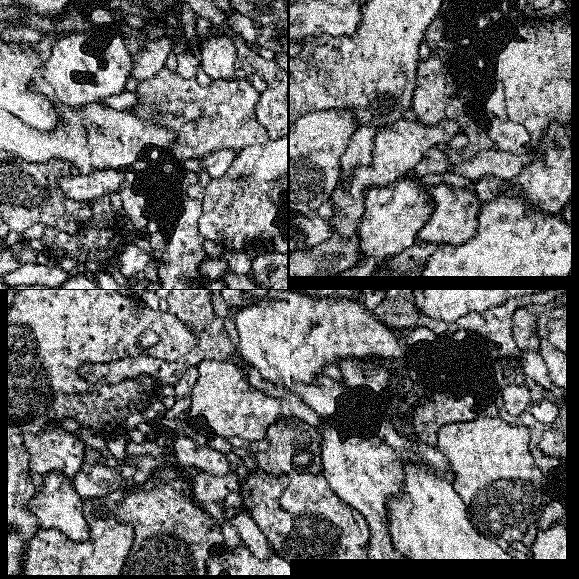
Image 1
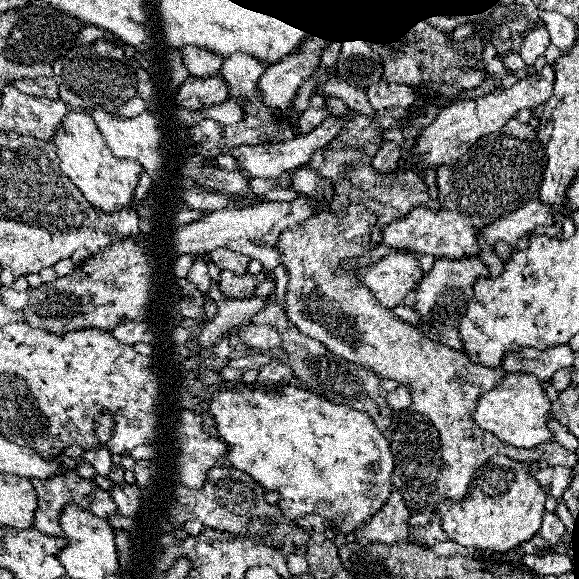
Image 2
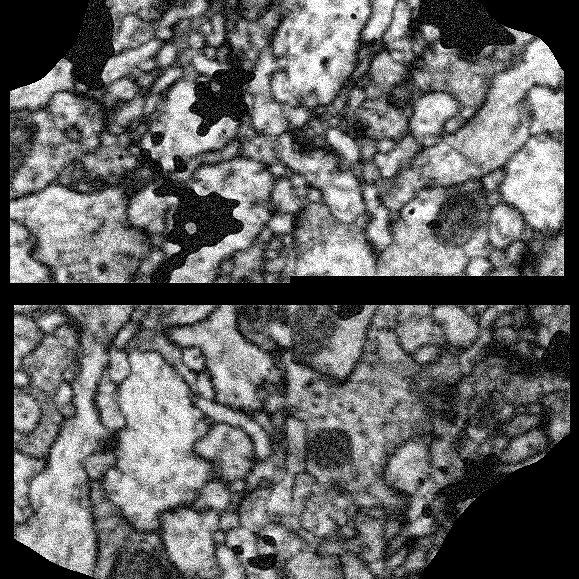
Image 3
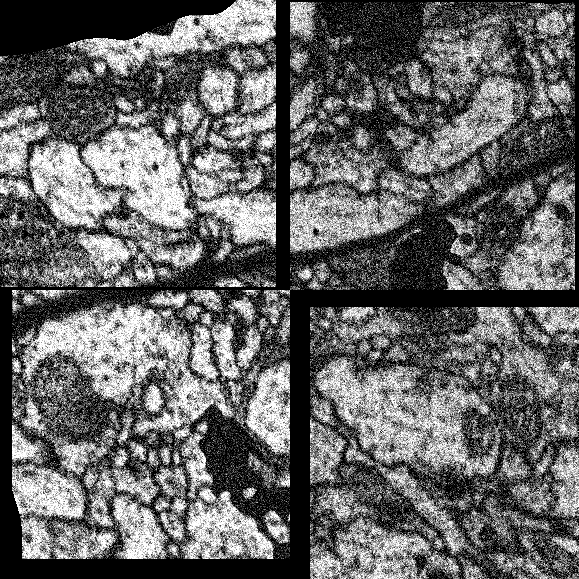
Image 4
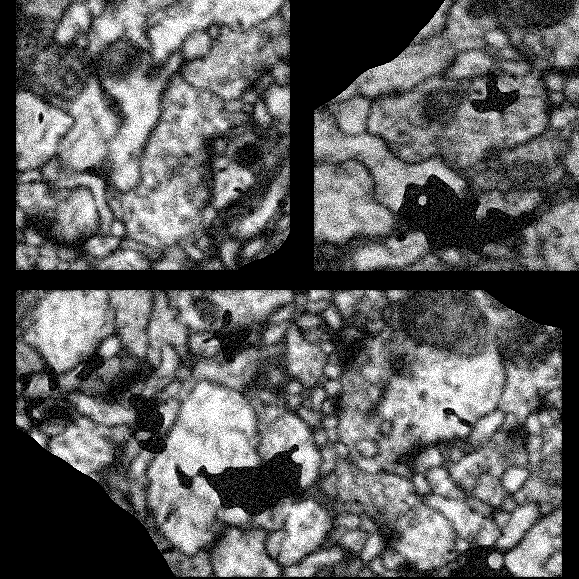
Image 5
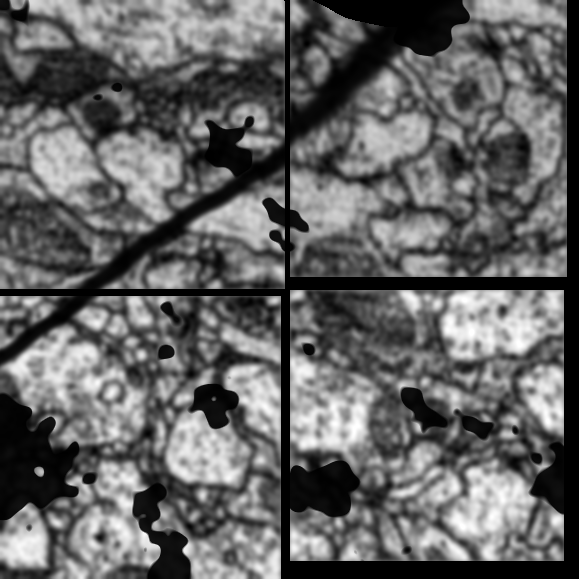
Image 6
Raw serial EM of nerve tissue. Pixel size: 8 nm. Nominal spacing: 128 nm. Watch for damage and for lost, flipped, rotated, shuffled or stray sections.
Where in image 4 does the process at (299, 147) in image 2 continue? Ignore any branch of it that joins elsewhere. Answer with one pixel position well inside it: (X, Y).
(296, 174)

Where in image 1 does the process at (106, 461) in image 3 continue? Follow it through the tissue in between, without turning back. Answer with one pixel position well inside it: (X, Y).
(526, 330)

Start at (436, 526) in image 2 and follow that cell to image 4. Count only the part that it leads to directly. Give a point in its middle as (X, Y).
(536, 497)

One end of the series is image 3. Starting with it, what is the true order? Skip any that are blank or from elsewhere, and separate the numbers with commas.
3, 1, 5, 6, 4, 2

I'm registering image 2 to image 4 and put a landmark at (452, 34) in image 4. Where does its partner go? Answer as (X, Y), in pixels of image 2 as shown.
(429, 56)

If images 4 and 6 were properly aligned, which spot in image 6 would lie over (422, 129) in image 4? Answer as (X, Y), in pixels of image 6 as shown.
(385, 112)

